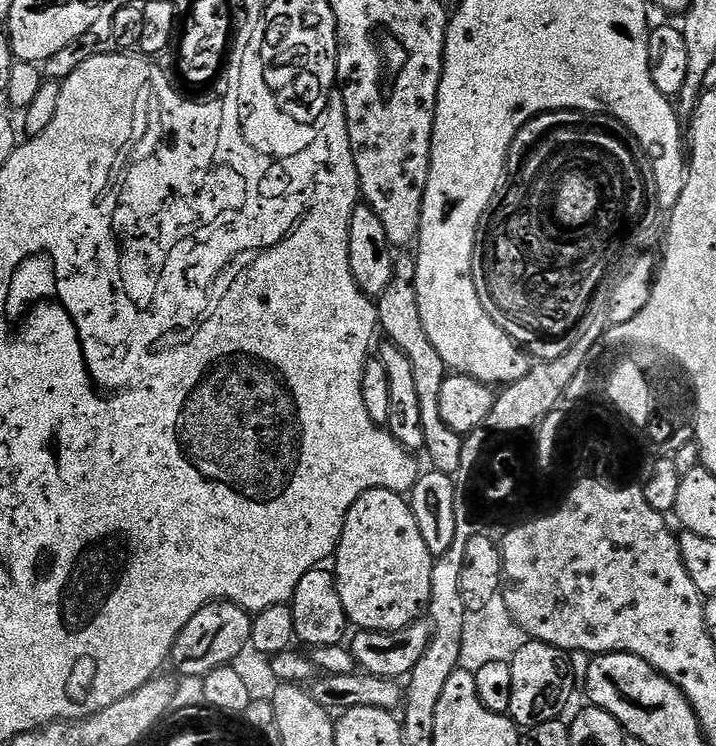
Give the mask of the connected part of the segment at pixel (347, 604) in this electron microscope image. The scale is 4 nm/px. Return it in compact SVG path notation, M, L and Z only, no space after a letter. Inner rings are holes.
M379 488L362 494L362 498L350 506L350 514L346 514L342 538L334 557L338 598L342 598L349 625L366 632L393 632L417 623L428 607L433 559L422 539L422 530L418 530L411 503L401 493Z

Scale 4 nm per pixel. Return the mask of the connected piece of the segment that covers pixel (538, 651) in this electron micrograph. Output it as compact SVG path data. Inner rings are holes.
M529 639L522 650L514 654L510 670L510 710L507 715L517 728L527 730L542 726L542 722L559 720L565 714L572 695L578 689L569 653L541 640Z

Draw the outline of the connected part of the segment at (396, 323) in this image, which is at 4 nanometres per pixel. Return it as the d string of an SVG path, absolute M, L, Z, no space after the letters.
M397 255L394 278L390 278L390 286L386 286L386 290L378 298L376 318L379 331L388 335L385 336L387 343L398 346L406 354L406 358L410 358L418 393L418 406L422 409L423 451L428 452L428 460L432 463L429 465L435 471L455 477L456 471L459 470L465 437L459 436L446 426L446 422L442 420L442 410L438 408L438 394L442 394L442 382L449 376L450 369L444 365L442 354L434 350L434 342L430 342L425 328L422 327L422 314L418 310L415 255Z

